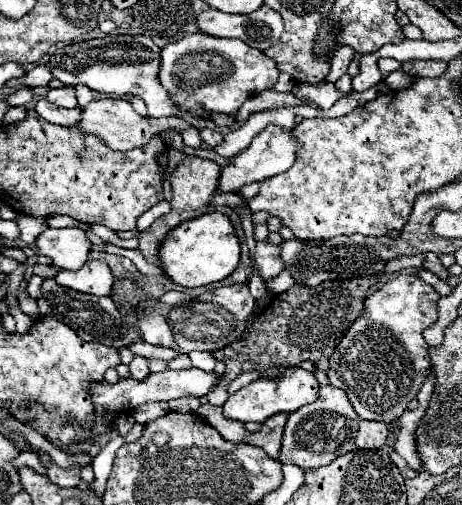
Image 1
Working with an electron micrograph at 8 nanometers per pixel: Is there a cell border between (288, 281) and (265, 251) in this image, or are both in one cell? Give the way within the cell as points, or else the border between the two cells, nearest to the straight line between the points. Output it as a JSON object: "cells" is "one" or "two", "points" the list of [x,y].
{"cells":"two","points":[[266,282],[268,279],[274,278],[276,277],[276,275],[279,275],[283,270],[285,270],[285,268]]}

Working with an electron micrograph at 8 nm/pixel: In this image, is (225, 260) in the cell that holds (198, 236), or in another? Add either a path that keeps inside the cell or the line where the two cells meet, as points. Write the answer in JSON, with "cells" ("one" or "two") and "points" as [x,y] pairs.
{"cells":"one","points":[[213,247]]}

